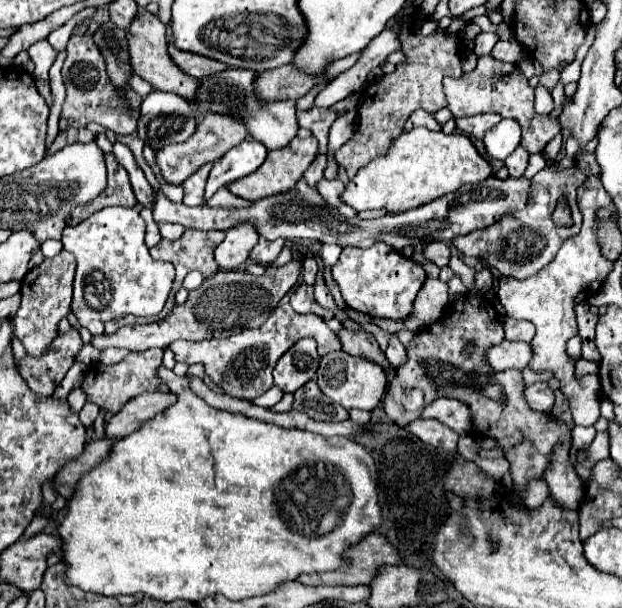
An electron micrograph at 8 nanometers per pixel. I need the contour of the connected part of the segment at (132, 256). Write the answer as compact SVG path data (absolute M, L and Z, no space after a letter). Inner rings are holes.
M139 207L101 209L81 223L65 227L63 247L77 259L71 311L77 315L79 323L93 335L101 335L103 325L115 317L123 317L129 313L135 317L151 317L161 313L161 309L165 307L175 279L175 267L167 261L155 261L149 255L149 249L145 245L145 221L139 217ZM93 271L101 271L111 283L113 297L103 309L91 309L83 299L85 277Z

